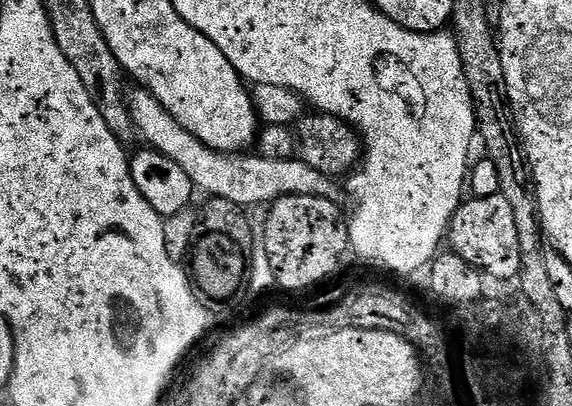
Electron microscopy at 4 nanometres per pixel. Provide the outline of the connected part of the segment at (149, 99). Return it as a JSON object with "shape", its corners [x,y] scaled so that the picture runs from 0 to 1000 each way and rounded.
{"shape":[[[238,214],[222,232],[224,271],[231,286],[233,320],[252,345],[250,355],[260,367],[271,367],[283,379],[297,401],[311,401],[325,431],[332,431],[337,458],[357,475],[364,475],[365,488],[379,485],[395,490],[402,500],[421,510],[432,505],[467,507],[488,485],[505,485],[507,480],[549,480],[563,490],[577,490],[584,498],[596,493],[598,466],[586,443],[563,421],[549,421],[542,401],[512,392],[502,397],[502,384],[491,382],[483,392],[465,392],[449,382],[439,387],[425,374],[385,377],[379,367],[360,362],[339,333],[329,323],[301,283],[269,244],[253,219]]]}

